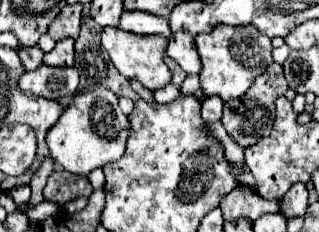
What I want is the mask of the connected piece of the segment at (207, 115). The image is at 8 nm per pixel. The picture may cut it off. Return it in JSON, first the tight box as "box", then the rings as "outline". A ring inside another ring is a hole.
{"box":[202,97,224,123],"outline":[[[208,97],[208,99],[204,99],[202,101],[202,119],[206,123],[218,121],[222,117],[222,107],[224,107],[224,103],[222,103],[220,97]]]}

